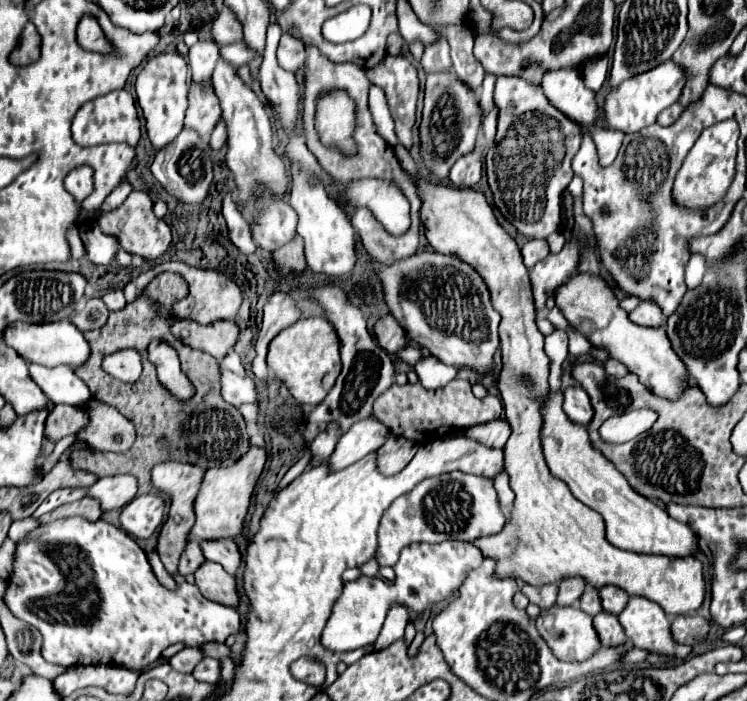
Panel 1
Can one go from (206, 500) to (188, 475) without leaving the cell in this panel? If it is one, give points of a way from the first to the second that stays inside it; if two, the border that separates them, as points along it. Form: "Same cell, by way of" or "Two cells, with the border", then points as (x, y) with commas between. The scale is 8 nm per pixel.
Two cells, with the border (177, 574), (180, 556), (187, 546), (190, 532), (195, 524), (193, 507), (196, 496), (202, 487), (206, 469)

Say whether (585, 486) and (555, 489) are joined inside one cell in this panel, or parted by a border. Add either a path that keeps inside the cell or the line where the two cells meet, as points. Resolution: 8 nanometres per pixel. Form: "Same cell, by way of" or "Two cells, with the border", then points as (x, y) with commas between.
Two cells, with the border (541, 437), (544, 458), (550, 472), (557, 478), (560, 478), (560, 480), (563, 480), (580, 502), (595, 510), (603, 518), (606, 537)

